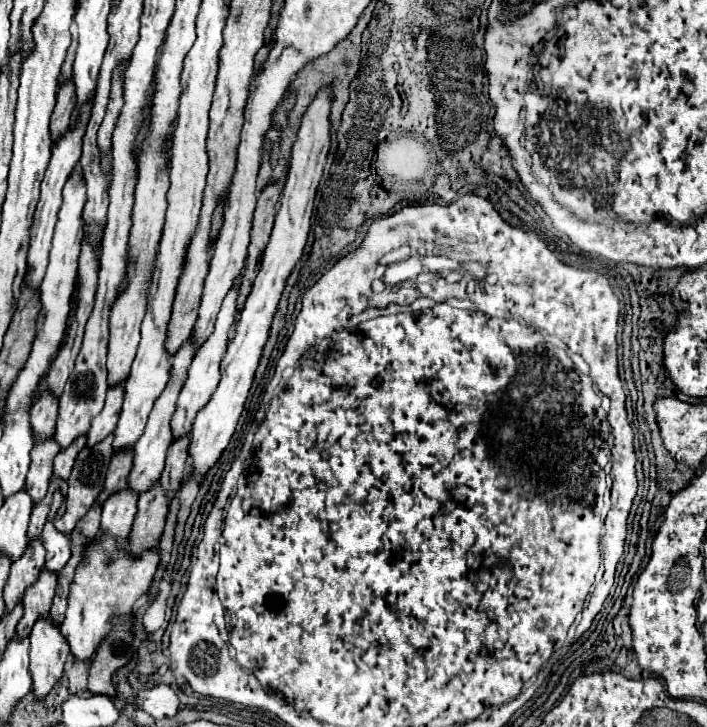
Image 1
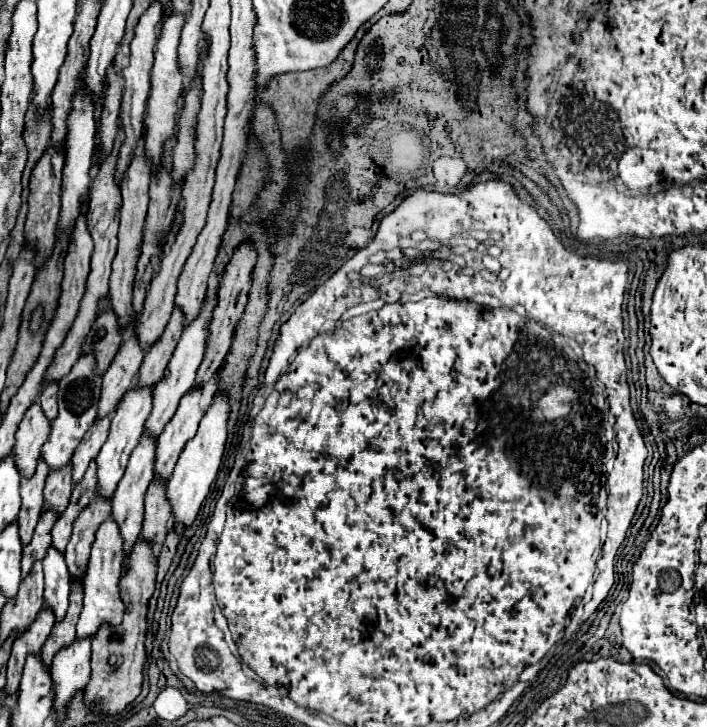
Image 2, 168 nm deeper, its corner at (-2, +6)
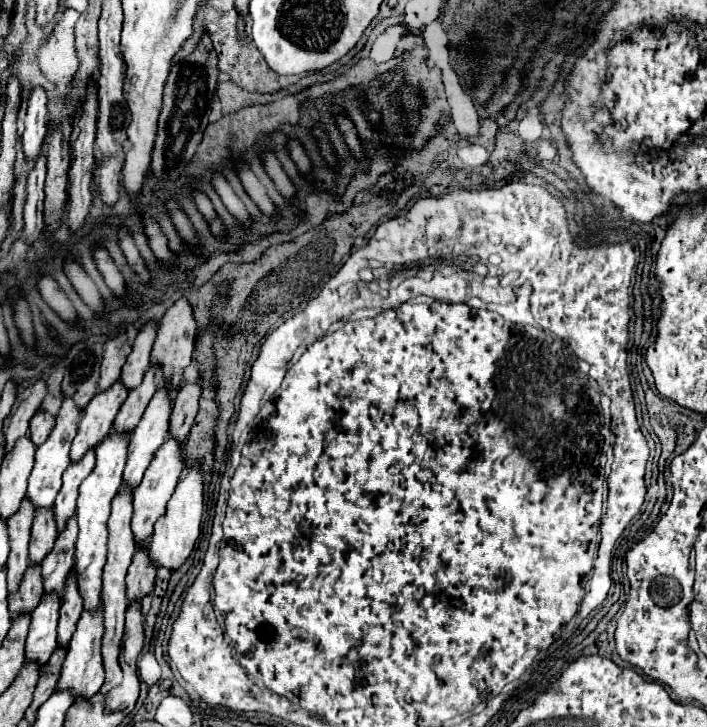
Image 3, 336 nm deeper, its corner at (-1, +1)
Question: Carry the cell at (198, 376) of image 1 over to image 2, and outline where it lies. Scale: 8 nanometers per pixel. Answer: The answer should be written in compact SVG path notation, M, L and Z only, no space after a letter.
M190 389L174 417L168 421L168 425L164 427L162 435L158 437L158 447L156 447L156 477L160 479L168 479L172 475L172 469L178 461L180 451L184 449L186 441L196 435L198 431L198 423L204 415L202 407L200 407L200 397L202 397L202 389Z

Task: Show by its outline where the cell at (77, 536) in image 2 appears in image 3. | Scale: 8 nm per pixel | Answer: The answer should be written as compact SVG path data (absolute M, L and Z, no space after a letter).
M73 572L67 578L67 586L65 586L65 596L63 596L63 604L59 610L59 626L57 626L57 646L67 648L69 640L75 632L77 620L81 616L83 610L83 600L79 596L77 584L75 584L75 576Z

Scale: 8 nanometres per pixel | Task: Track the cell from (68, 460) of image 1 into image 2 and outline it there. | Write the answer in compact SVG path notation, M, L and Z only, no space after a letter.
M72 461L64 465L60 471L50 471L44 487L44 509L58 509L58 513L64 511L68 505L72 493Z

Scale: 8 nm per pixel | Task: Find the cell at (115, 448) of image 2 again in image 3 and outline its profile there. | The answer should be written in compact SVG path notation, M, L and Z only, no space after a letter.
M109 434L107 440L103 440L97 448L97 464L89 478L79 486L79 498L77 498L77 524L79 524L79 536L75 542L75 578L77 588L83 598L83 610L95 612L101 604L101 572L105 564L107 554L107 518L111 512L111 500L117 494L121 486L121 474L127 460L127 446L129 446L129 434Z

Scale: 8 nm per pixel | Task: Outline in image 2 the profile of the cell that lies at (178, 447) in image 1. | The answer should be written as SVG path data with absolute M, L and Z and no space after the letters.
M152 481L150 489L148 489L148 493L146 493L146 503L144 503L146 515L144 515L142 537L148 539L148 541L152 541L156 549L162 547L164 537L166 537L166 531L168 531L168 523L170 523L170 519L172 519L172 511L168 509L168 497L164 497L164 493L166 493L166 489L168 489L166 483L168 483L168 481Z

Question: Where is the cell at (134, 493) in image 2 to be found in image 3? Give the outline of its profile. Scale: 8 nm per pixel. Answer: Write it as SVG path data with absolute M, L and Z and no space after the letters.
M119 490L117 496L113 498L113 510L107 522L109 528L109 542L107 542L107 562L103 568L103 626L105 626L105 636L103 636L103 666L105 666L105 682L101 686L101 694L109 694L119 682L121 682L121 668L117 662L119 656L119 646L123 638L123 626L125 626L125 610L127 610L127 598L125 598L125 574L127 566L133 560L135 554L135 542L131 534L131 516L133 516L133 494L129 490Z

